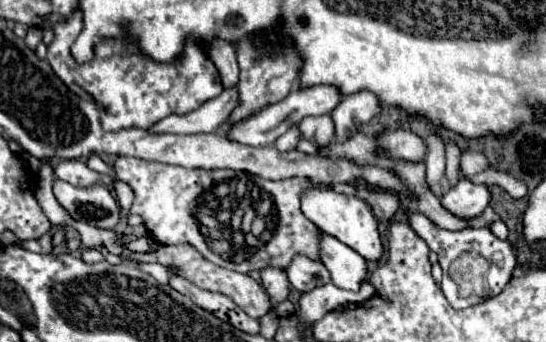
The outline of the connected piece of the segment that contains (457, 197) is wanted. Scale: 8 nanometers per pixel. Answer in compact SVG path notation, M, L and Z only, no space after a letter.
M460 179L454 189L450 189L442 197L442 207L460 219L480 217L490 201L490 191L486 185L470 183L468 179Z

